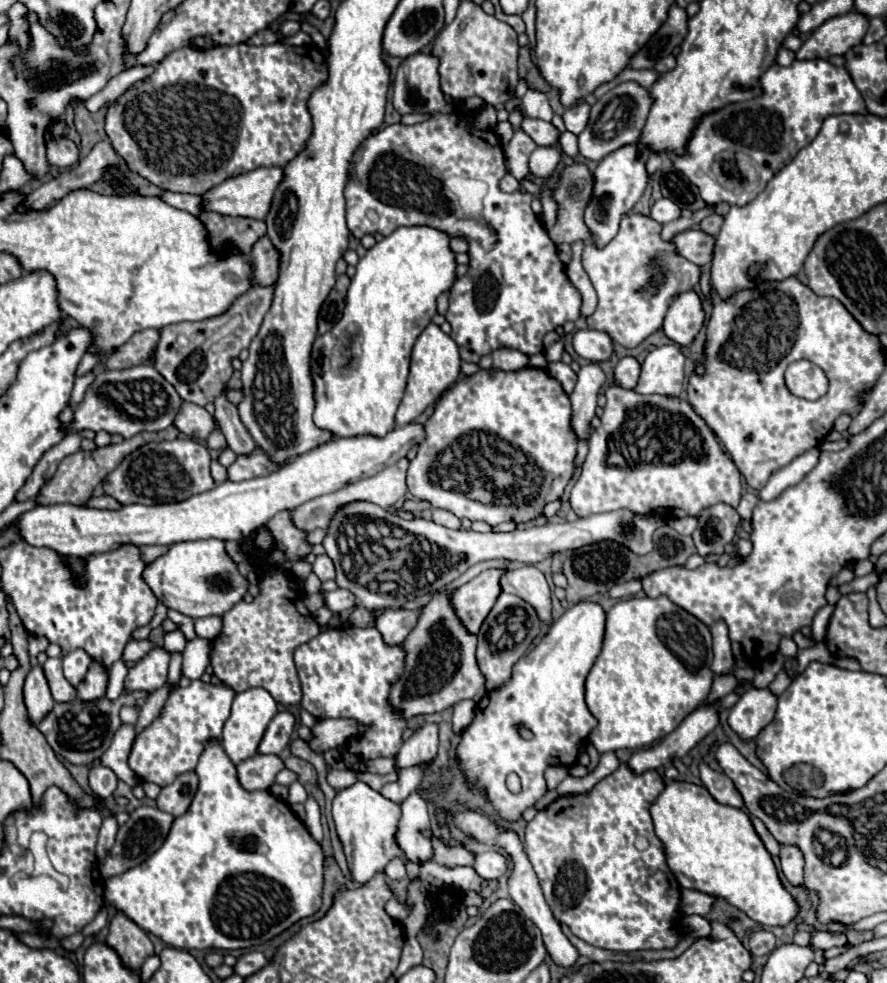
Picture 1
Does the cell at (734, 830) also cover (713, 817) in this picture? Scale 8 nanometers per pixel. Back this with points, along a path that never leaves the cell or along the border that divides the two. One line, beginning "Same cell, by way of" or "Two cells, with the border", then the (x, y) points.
Same cell, by way of (723, 836)

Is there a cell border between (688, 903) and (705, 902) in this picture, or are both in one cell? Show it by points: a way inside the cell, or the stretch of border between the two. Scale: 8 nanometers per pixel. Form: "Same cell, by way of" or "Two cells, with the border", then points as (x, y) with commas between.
Same cell, by way of (696, 896)

